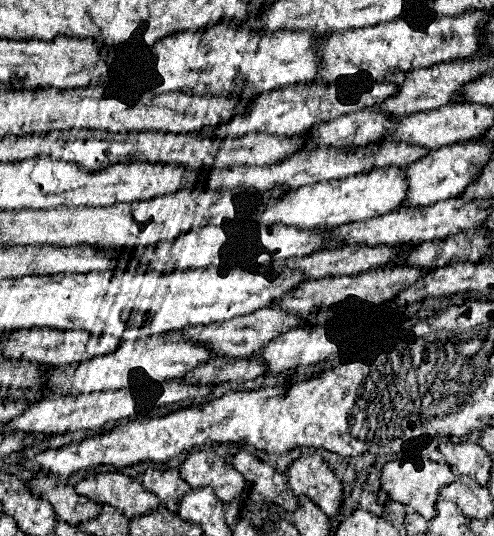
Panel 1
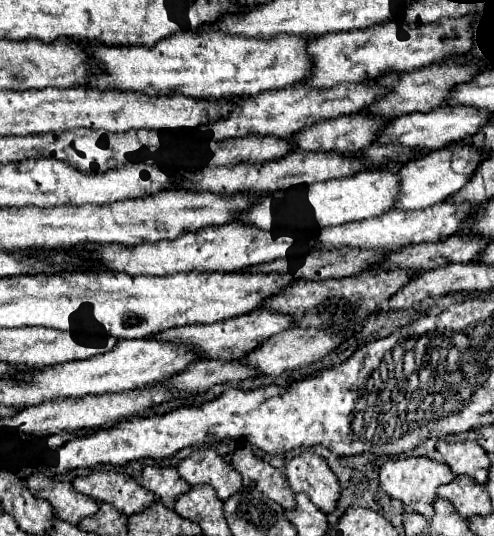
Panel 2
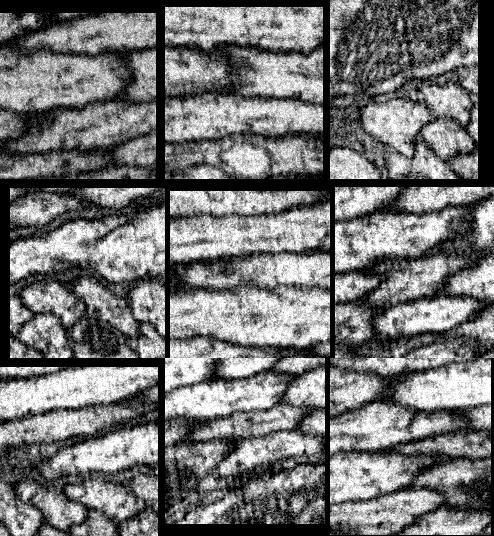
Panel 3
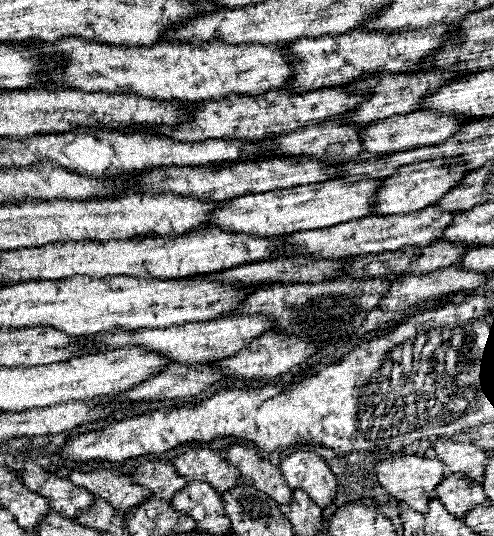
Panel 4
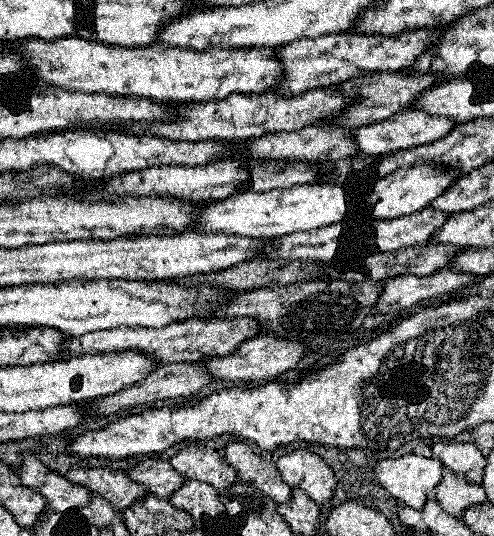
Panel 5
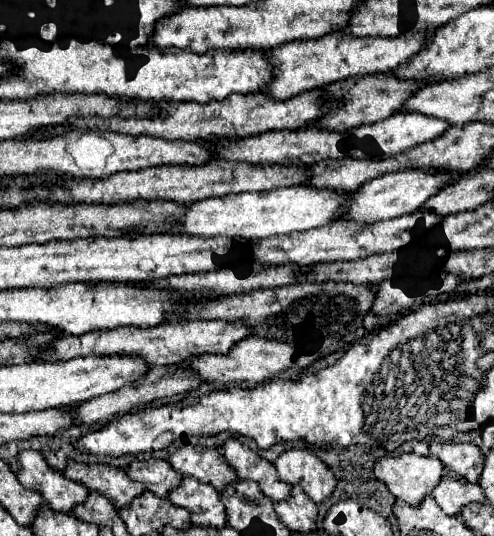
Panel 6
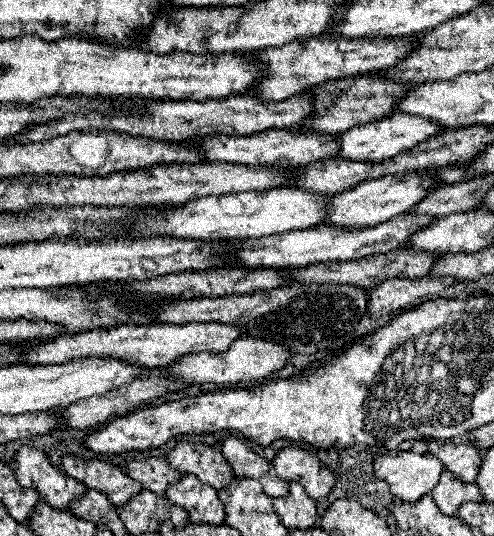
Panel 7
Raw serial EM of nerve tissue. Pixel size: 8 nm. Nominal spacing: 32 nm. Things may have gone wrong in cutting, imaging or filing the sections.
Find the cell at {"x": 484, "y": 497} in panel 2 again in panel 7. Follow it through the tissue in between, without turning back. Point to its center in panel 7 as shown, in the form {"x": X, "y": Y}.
{"x": 449, "y": 494}

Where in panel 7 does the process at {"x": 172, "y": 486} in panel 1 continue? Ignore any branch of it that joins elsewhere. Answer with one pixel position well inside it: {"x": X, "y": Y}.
{"x": 155, "y": 474}

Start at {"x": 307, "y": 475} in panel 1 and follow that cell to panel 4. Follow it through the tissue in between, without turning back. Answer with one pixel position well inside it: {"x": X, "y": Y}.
{"x": 303, "y": 470}

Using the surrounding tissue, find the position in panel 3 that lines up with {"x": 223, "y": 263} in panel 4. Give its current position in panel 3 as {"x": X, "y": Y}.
{"x": 385, "y": 440}

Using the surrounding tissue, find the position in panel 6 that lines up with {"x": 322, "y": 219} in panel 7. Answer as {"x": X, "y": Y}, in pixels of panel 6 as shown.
{"x": 322, "y": 219}

